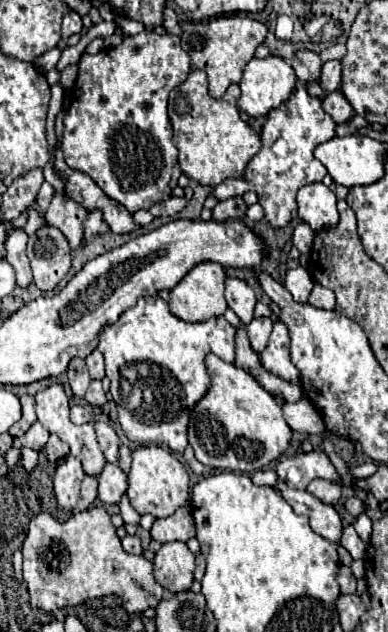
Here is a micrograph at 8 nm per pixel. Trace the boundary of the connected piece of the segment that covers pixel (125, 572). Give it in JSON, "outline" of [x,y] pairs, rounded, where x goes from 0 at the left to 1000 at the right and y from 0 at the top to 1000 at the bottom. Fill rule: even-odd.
{"outline":[[[229,804],[214,813],[201,810],[173,826],[147,826],[121,812],[93,815],[75,826],[70,851],[59,858],[59,918],[70,921],[80,956],[121,968],[198,959],[229,946],[296,940],[317,949],[317,959],[332,972],[363,972],[379,962],[399,962],[425,943],[425,934],[394,915],[394,892],[369,880],[338,880],[312,867],[312,854],[302,851],[281,813],[265,804]]]}

